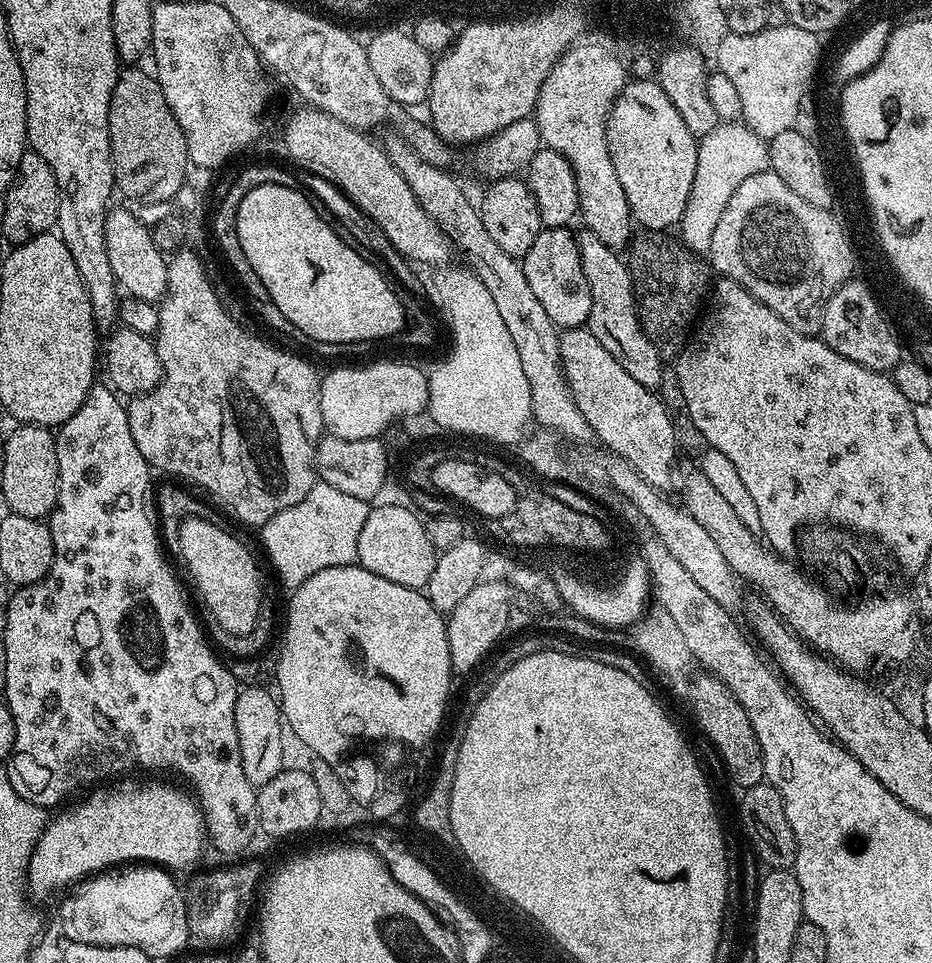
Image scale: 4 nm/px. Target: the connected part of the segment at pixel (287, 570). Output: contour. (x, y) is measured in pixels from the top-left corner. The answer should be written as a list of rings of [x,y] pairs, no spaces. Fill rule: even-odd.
[[[317,482],[302,502],[286,506],[286,510],[267,520],[259,529],[260,540],[285,589],[298,587],[310,578],[310,574],[318,574],[318,570],[357,563],[358,534],[362,534],[369,511],[369,501],[354,498],[354,494],[342,494],[342,490],[334,490],[334,486]]]

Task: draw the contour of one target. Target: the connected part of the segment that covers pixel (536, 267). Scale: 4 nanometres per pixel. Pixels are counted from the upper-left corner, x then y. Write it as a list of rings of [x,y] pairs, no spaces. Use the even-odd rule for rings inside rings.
[[[571,227],[545,228],[530,245],[530,250],[522,258],[526,283],[530,290],[542,302],[546,314],[550,314],[550,322],[557,329],[585,327],[590,318],[590,286],[586,282],[586,273],[582,271],[580,242],[577,233]]]

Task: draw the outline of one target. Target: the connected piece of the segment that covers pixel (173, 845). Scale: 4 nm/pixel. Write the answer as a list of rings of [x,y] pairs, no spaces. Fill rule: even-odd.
[[[124,778],[119,782],[97,787],[85,795],[89,796],[81,804],[76,804],[73,808],[65,807],[61,816],[53,815],[49,819],[28,863],[26,888],[31,895],[33,892],[38,899],[44,900],[47,896],[54,895],[59,888],[67,889],[73,882],[129,862],[151,862],[168,870],[177,870],[176,868],[184,868],[199,858],[204,844],[206,848],[204,813],[200,811],[199,803],[183,787],[180,789],[172,784],[163,784],[160,781],[163,779],[132,779],[136,778]]]

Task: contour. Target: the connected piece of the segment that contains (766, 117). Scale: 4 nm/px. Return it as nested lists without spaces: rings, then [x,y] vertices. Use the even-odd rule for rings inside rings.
[[[787,22],[763,28],[758,34],[734,34],[727,33],[720,39],[717,46],[717,56],[714,64],[720,68],[719,75],[730,78],[734,82],[734,87],[738,89],[738,98],[742,98],[742,117],[749,128],[755,130],[762,139],[773,140],[782,130],[794,128],[796,132],[803,136],[817,137],[818,122],[812,116],[800,116],[800,103],[804,100],[804,95],[808,92],[808,87],[812,84],[812,79],[816,76],[816,67],[822,64],[822,54],[820,58],[821,37],[809,30],[799,29]]]

